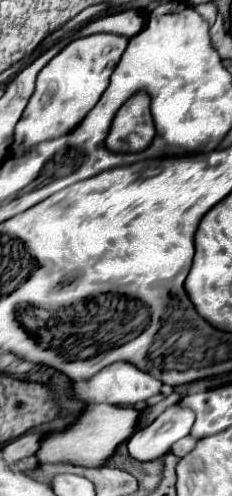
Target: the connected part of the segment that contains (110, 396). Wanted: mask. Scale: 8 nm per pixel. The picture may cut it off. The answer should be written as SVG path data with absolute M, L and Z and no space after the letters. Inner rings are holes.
M116 361L116 363L108 365L106 369L98 371L88 381L74 383L76 401L80 401L82 405L88 405L88 403L108 403L108 405L120 405L120 407L134 407L134 405L144 403L150 397L158 395L160 389L162 389L162 381L158 381L156 377L150 377L150 373L140 371L136 365L130 365L126 361Z

